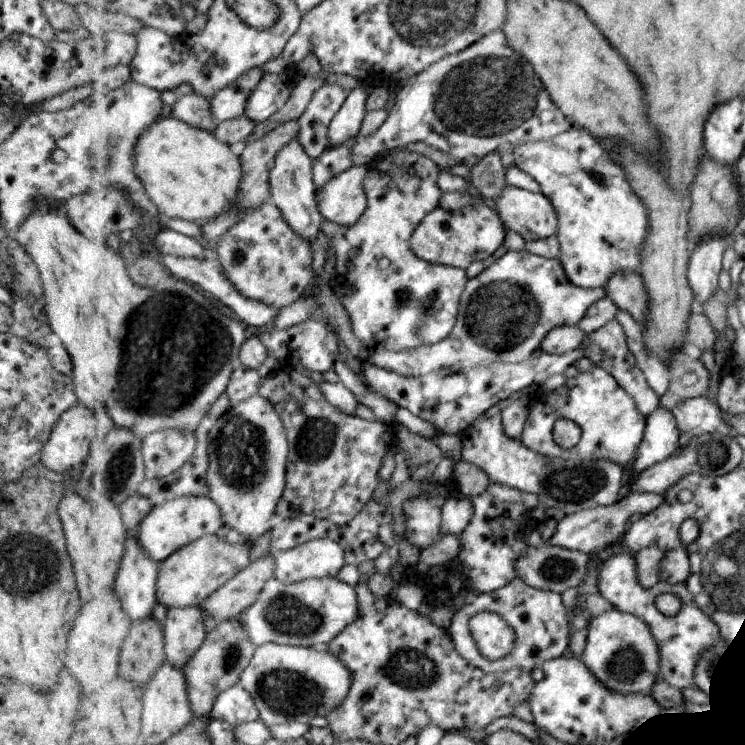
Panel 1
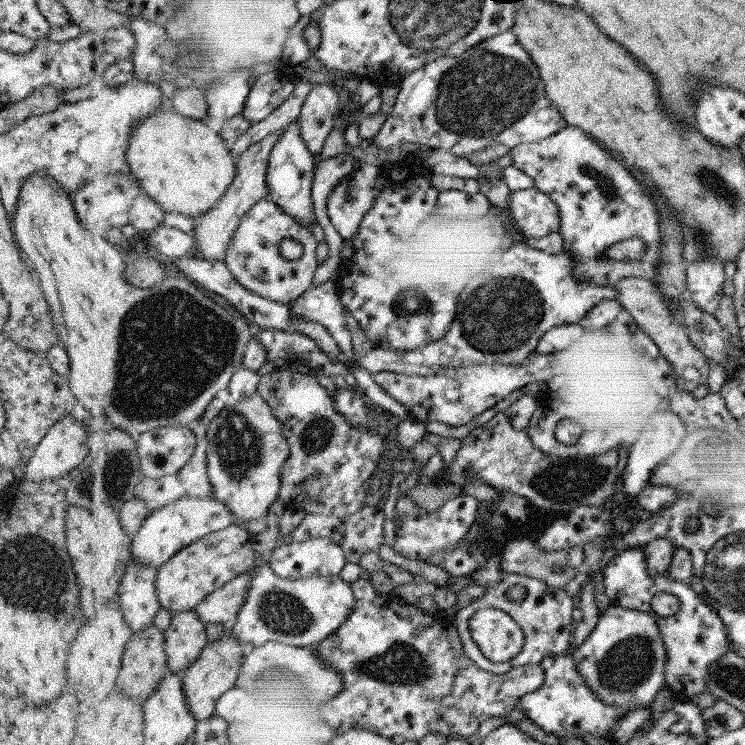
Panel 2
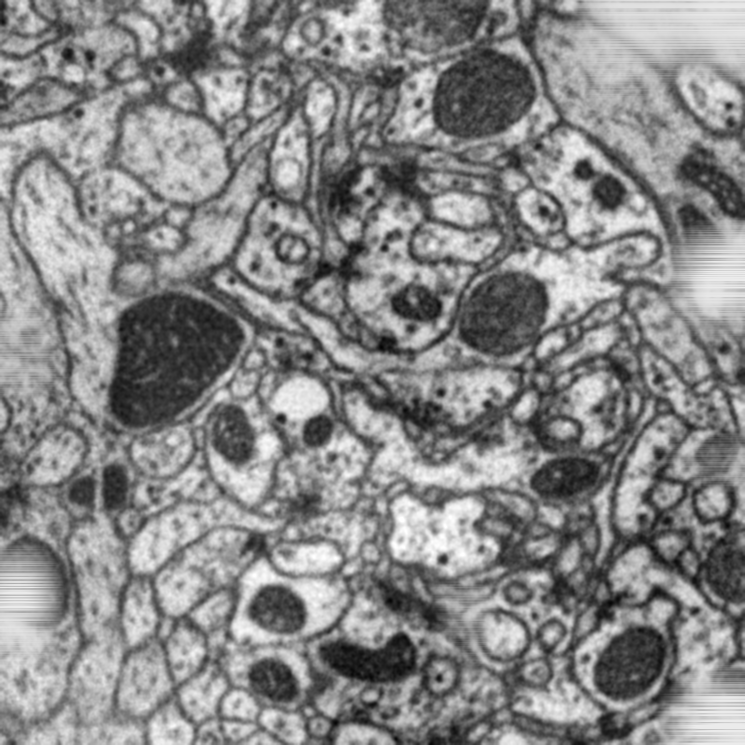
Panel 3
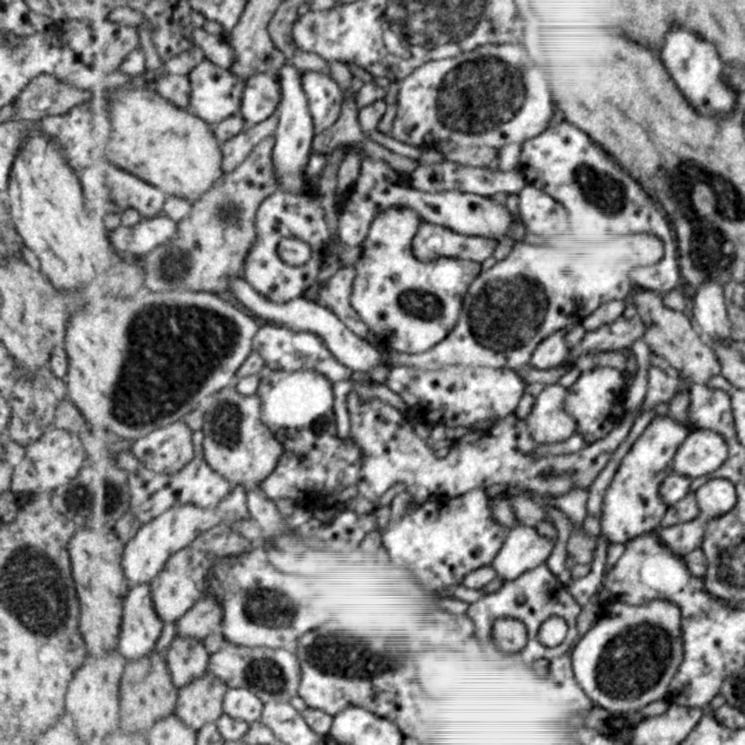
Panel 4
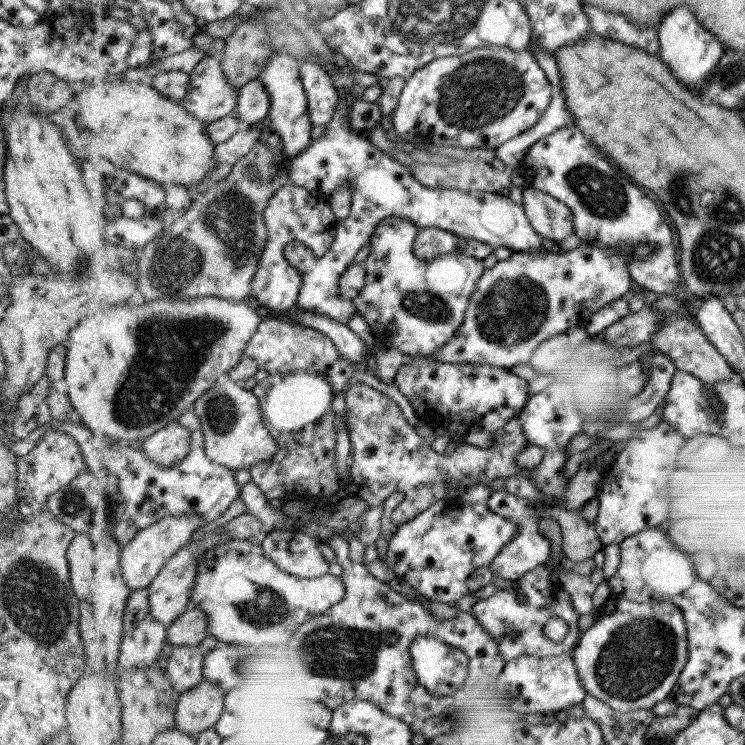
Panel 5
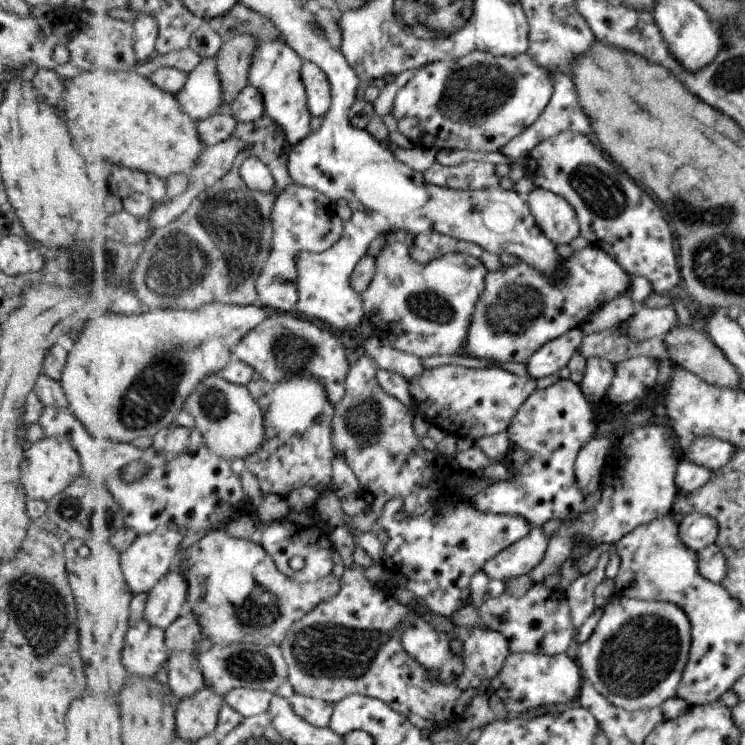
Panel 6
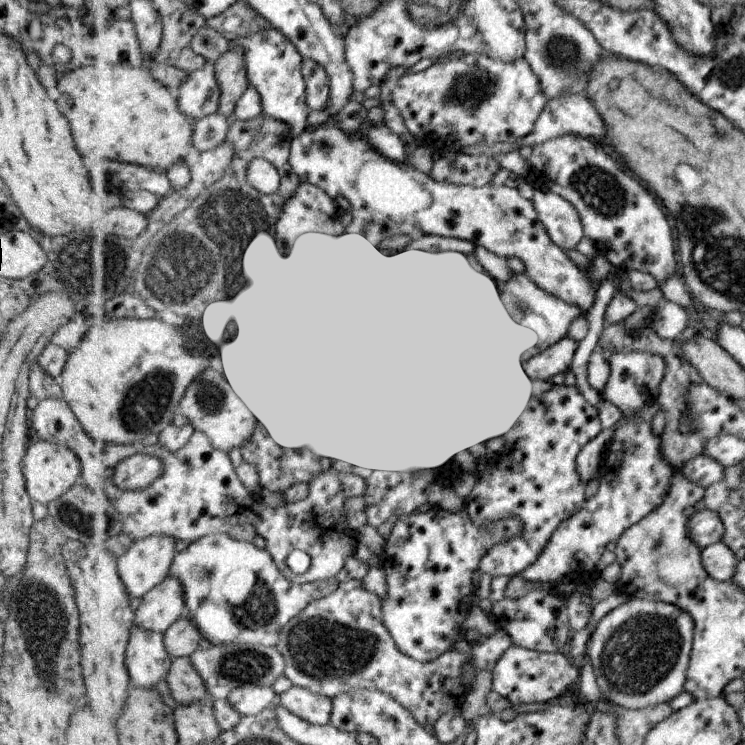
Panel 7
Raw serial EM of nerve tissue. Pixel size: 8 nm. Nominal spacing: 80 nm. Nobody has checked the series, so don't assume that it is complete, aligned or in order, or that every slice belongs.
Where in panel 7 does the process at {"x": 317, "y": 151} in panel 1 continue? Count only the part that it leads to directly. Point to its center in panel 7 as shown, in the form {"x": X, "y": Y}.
{"x": 318, "y": 82}

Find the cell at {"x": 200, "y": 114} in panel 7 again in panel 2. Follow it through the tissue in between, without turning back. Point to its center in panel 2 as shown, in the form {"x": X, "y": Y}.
{"x": 229, "y": 97}

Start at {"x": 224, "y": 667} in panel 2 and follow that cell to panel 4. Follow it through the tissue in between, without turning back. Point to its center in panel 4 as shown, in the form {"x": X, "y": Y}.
{"x": 203, "y": 703}

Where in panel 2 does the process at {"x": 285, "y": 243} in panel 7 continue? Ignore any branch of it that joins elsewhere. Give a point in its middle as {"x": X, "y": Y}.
{"x": 256, "y": 260}

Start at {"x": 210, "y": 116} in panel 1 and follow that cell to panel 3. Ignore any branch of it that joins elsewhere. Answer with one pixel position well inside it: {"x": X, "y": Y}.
{"x": 185, "y": 95}

